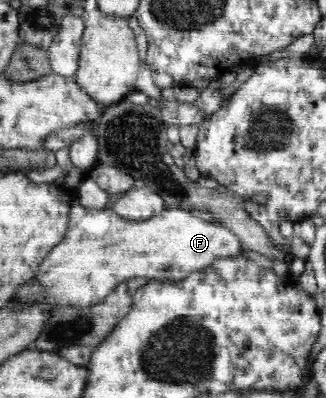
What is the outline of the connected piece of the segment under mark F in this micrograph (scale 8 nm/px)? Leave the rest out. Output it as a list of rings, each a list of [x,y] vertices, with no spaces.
[[[75,203],[70,217],[70,231],[68,232],[66,238],[63,239],[62,242],[50,252],[50,255],[46,258],[45,263],[42,264],[42,270],[38,272],[39,280],[42,280],[42,284],[47,284],[51,289],[53,289],[54,300],[57,300],[57,303],[61,304],[63,307],[77,306],[85,308],[85,306],[98,303],[99,301],[103,300],[103,298],[107,296],[108,293],[111,292],[112,288],[117,286],[119,282],[122,280],[128,280],[132,277],[148,277],[153,281],[177,281],[187,278],[187,275],[191,274],[191,272],[200,272],[200,270],[207,268],[207,266],[217,259],[245,259],[245,261],[251,261],[245,258],[246,248],[244,248],[244,244],[241,242],[241,239],[234,232],[231,232],[231,229],[228,229],[226,226],[223,226],[222,224],[219,224],[211,219],[203,217],[202,215],[197,215],[194,212],[187,212],[181,209],[165,208],[161,214],[158,214],[151,219],[136,221],[123,218],[118,212],[115,212],[114,209],[88,209],[80,203]]]

